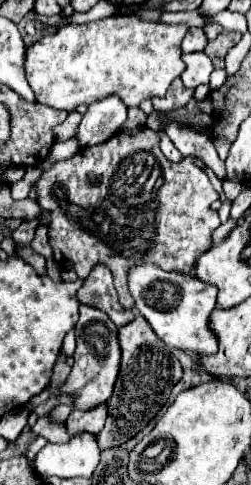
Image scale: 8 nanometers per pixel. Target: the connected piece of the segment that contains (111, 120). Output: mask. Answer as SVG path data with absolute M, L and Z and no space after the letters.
M110 95L88 107L76 137L82 147L92 147L96 143L108 141L122 127L124 121L126 105L116 95Z

